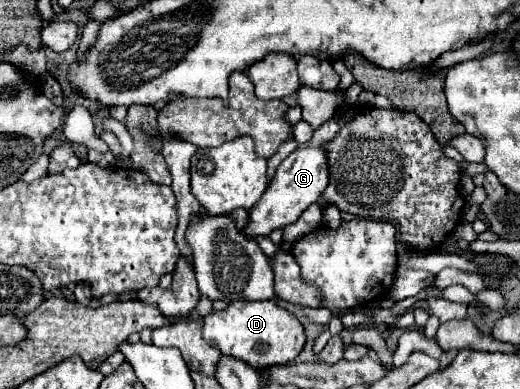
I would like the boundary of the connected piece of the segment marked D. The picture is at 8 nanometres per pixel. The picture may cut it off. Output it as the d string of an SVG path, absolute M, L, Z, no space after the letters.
M239 302L239 304L229 304L227 310L223 312L211 312L209 316L203 318L203 338L221 350L223 356L233 356L239 358L243 362L247 362L251 368L259 370L265 366L275 366L275 364L291 364L299 352L303 350L305 344L305 332L303 332L303 324L299 322L299 318L291 312L287 312L285 308L277 306L275 302Z

